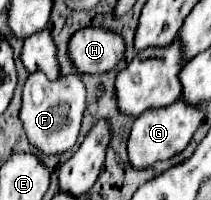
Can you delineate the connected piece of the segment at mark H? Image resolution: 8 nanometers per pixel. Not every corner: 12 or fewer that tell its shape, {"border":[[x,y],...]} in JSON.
{"border":[[84,28],[68,42],[78,72],[102,74],[124,54],[120,34]]}

